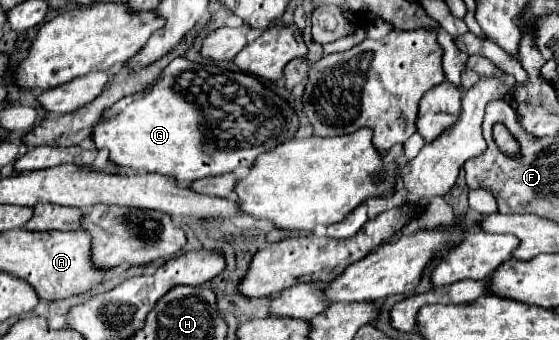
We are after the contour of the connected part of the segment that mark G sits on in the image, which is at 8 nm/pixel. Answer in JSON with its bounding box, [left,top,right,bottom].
[94,58,300,184]

